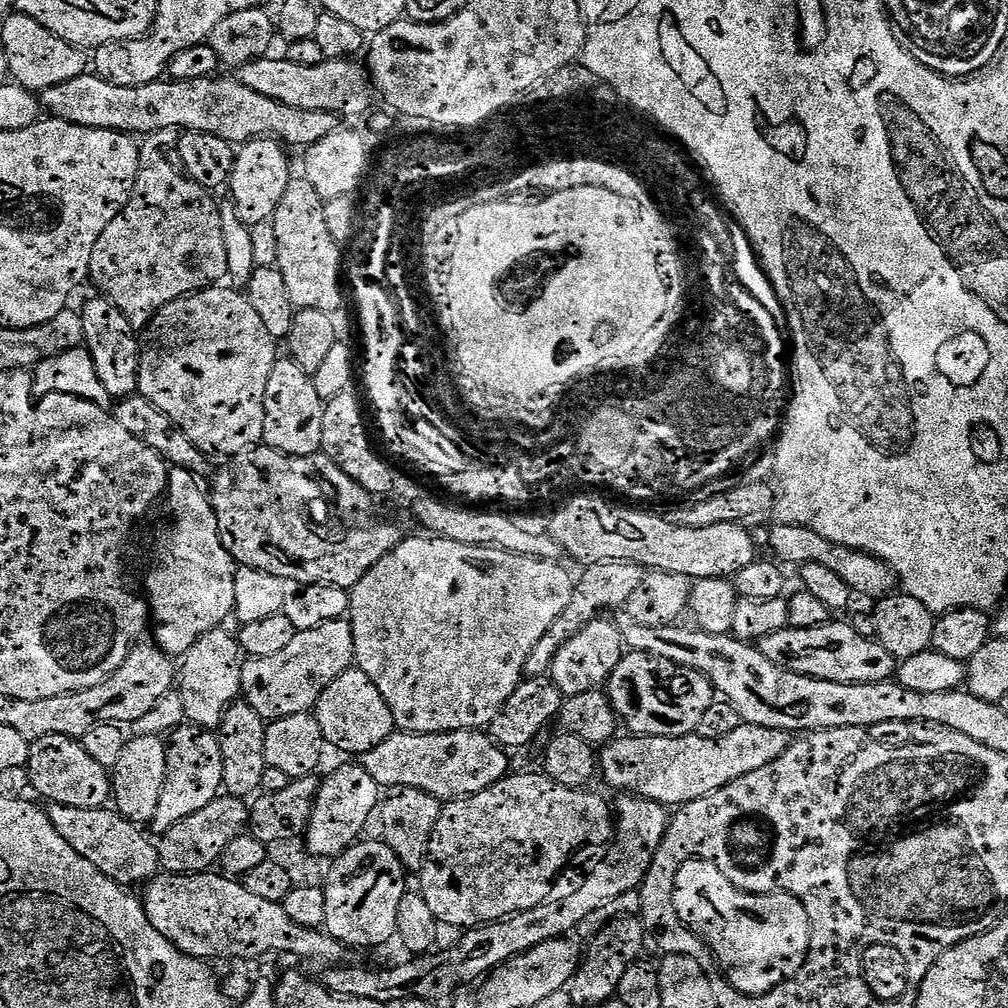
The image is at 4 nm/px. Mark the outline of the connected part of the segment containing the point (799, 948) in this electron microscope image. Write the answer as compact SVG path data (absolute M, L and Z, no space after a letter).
M691 858L678 870L674 883L674 907L680 918L688 916L688 920L696 920L700 937L716 955L722 973L734 987L747 995L766 995L784 980L798 974L807 958L811 926L808 920L804 920L804 912L800 912L800 904L788 900L788 896L775 896L773 892L744 892L709 860Z

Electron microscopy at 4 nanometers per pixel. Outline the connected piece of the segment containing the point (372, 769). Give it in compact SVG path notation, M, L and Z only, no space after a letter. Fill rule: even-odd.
M467 728L453 732L401 732L393 731L378 746L363 753L358 762L380 784L381 789L413 788L430 794L435 800L447 802L460 796L473 796L509 775L509 753L501 748L487 731Z

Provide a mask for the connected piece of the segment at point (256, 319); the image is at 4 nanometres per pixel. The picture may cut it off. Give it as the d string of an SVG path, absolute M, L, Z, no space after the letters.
M209 286L199 290L193 290L186 296L179 296L174 302L170 302L165 308L160 309L152 318L152 323L146 329L146 339L142 344L140 353L139 372L139 395L145 396L154 406L165 412L185 434L198 446L201 452L213 454L217 452L220 456L239 457L241 454L257 447L264 439L264 395L266 394L266 382L270 378L270 370L276 365L278 353L276 353L277 341L266 330L263 320L253 302L243 291L235 287Z

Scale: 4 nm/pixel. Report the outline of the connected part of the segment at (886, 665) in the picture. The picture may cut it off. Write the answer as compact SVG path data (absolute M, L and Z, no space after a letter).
M829 622L809 628L787 626L776 633L766 634L758 641L760 653L780 668L813 676L819 680L843 684L877 684L892 680L898 672L897 657L880 645L879 639L863 636L848 624Z

